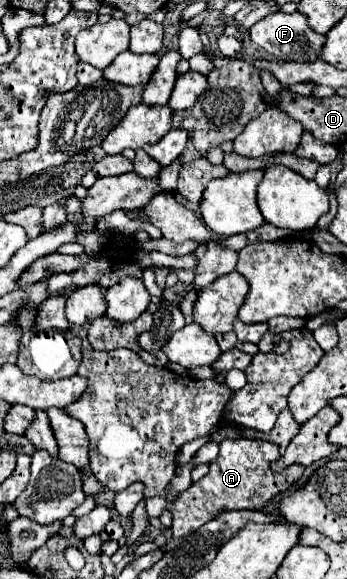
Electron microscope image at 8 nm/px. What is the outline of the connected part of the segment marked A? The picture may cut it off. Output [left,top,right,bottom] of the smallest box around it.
[146,438,304,538]

